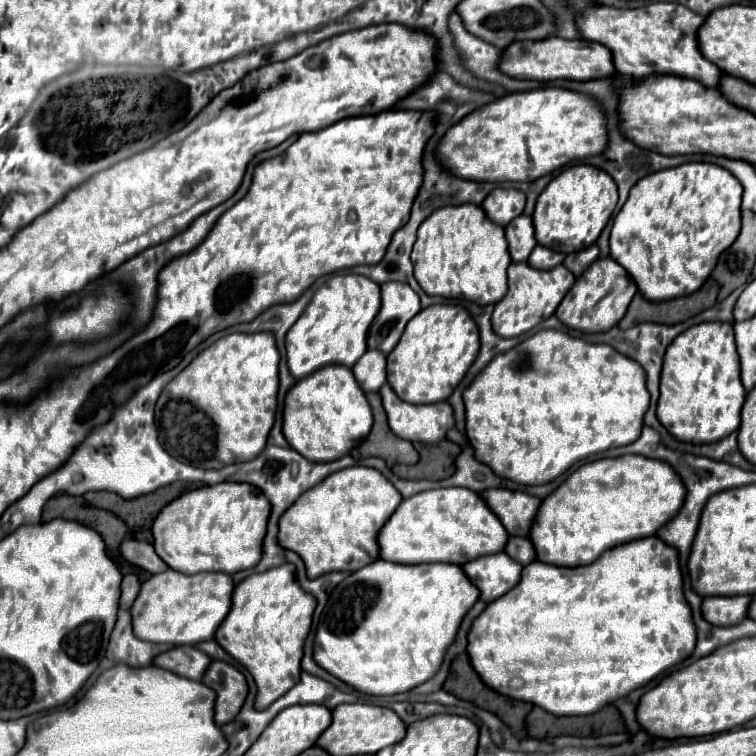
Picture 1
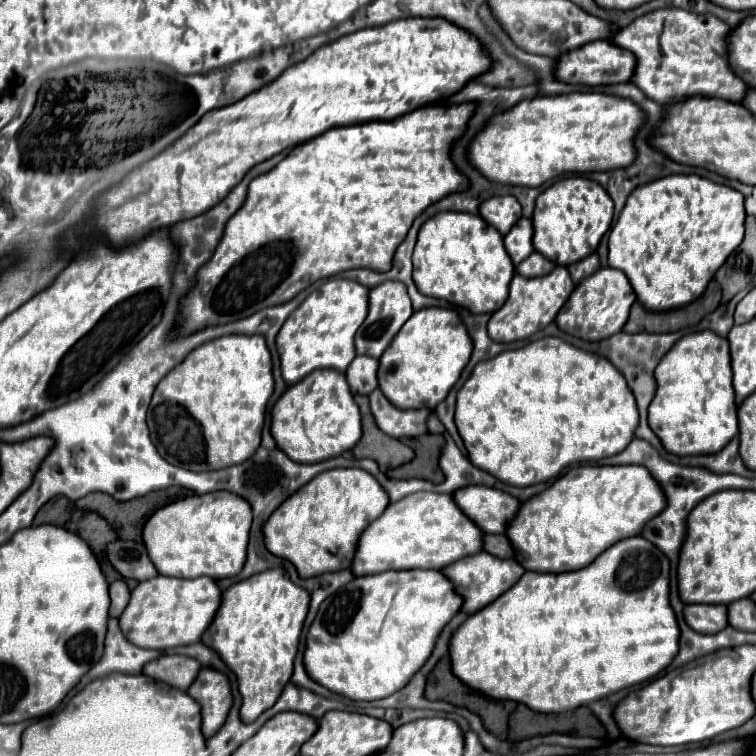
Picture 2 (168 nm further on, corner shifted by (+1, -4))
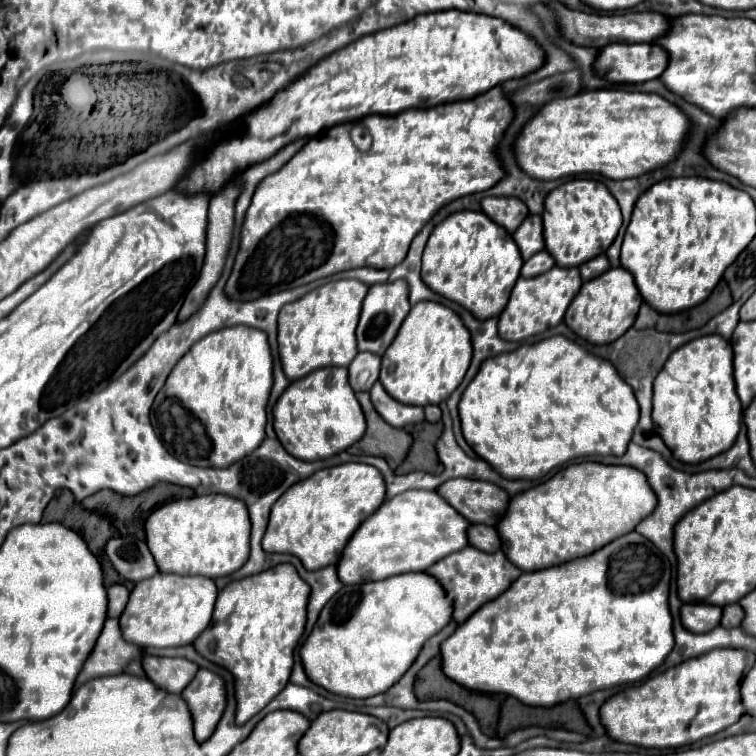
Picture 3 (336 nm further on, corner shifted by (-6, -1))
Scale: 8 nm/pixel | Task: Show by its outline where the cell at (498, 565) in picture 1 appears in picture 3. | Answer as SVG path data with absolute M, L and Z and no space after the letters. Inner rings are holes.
M463 548L463 552L455 552L451 556L445 556L437 564L433 564L427 570L431 576L435 576L441 586L447 590L447 594L453 598L453 620L465 622L475 610L479 610L483 604L495 600L499 594L503 594L519 576L521 570L509 562L509 558L503 552L487 554L479 552L477 548Z

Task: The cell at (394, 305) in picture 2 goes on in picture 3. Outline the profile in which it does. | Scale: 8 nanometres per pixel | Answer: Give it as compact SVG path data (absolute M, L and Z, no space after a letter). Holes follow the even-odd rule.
M395 280L395 282L383 282L383 284L373 284L367 292L367 298L363 300L363 310L361 310L361 320L357 326L357 346L361 352L373 352L373 354L383 354L387 346L393 342L397 336L397 330L401 322L407 318L411 310L409 304L409 284L405 280Z

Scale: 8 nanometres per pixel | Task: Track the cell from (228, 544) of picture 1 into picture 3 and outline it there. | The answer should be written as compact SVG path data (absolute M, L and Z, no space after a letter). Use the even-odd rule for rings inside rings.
M207 494L167 502L151 512L145 530L159 572L219 578L239 570L249 556L251 520L247 506L243 500L227 494Z

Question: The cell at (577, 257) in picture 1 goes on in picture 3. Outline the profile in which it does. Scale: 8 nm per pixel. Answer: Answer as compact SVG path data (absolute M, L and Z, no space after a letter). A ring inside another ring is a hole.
M599 254L599 256L595 256L593 260L589 260L589 262L585 262L585 264L579 266L581 278L583 278L585 282L591 280L591 278L595 278L595 276L599 276L599 274L603 274L607 268L609 268L609 258L607 258L605 254Z

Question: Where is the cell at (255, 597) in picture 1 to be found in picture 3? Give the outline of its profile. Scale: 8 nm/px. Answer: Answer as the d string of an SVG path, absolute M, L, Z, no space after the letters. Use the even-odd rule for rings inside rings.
M279 564L275 568L269 568L267 572L259 572L255 576L235 580L219 592L213 620L207 626L207 632L203 632L199 640L195 640L195 650L203 654L207 660L227 668L233 674L235 696L237 696L235 720L239 726L251 720L257 712L261 712L277 696L277 692L283 690L283 684L289 682L291 668L293 668L293 652L305 632L309 594L311 594L309 584L299 578L293 564Z

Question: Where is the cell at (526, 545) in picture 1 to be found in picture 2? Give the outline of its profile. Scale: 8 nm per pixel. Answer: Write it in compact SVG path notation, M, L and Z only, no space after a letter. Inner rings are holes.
M484 535L482 537L482 549L488 551L490 555L496 555L500 559L510 559L514 557L514 551L512 551L512 545L508 541L506 535Z

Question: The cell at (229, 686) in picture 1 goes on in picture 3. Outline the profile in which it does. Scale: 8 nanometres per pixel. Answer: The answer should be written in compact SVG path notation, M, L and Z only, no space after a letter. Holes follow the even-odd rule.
M201 668L181 696L187 700L191 714L195 714L195 738L205 742L215 732L227 706L225 680L219 674Z

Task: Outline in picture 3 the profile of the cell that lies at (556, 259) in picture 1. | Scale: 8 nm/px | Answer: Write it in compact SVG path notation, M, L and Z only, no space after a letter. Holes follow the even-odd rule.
M541 250L541 252L537 252L535 256L531 256L531 258L523 264L521 276L523 276L523 278L539 276L539 274L543 274L543 272L549 272L553 266L555 266L555 260L549 256L549 252Z

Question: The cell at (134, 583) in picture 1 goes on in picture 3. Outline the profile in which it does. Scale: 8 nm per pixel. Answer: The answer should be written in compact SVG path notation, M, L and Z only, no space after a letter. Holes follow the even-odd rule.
M113 584L109 590L109 618L119 618L121 612L125 610L125 604L129 602L129 590L123 584Z

